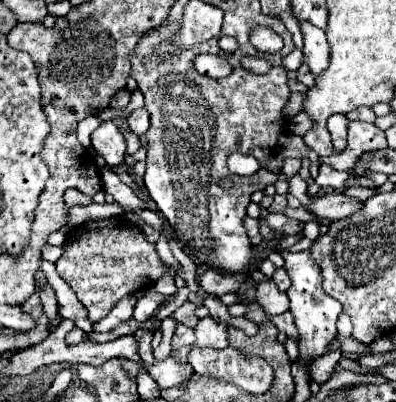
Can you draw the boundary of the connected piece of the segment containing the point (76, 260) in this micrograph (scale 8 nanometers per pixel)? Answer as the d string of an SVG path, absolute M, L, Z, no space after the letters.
M123 215L89 221L83 229L89 233L71 233L67 237L63 245L65 253L57 261L57 273L61 273L61 277L75 291L77 299L87 307L89 319L101 321L121 297L145 289L147 283L153 287L165 273L165 267L155 251L155 245L151 245L141 229L131 225L131 221Z

